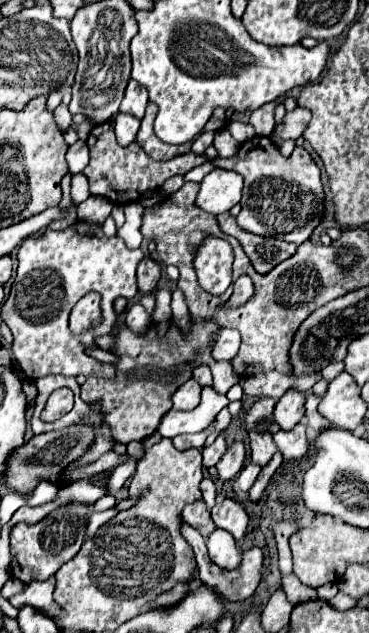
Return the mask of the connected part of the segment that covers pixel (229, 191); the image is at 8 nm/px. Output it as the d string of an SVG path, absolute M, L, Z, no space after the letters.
M213 169L201 181L201 189L197 195L197 205L207 213L223 213L239 203L243 189L243 177L235 171Z

